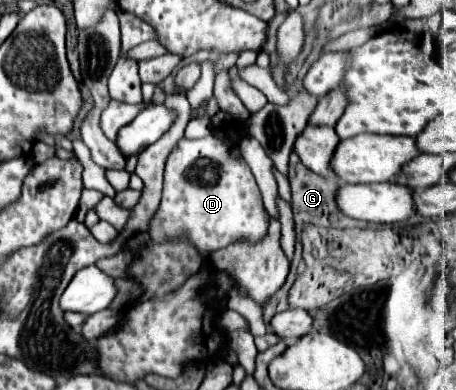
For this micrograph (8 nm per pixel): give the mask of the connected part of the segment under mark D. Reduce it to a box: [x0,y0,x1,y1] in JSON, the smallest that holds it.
[148,137,268,255]

